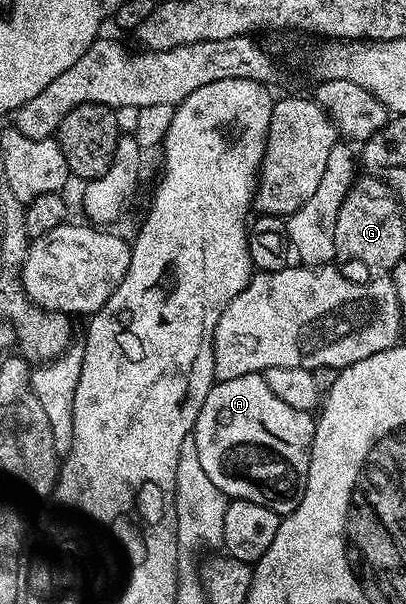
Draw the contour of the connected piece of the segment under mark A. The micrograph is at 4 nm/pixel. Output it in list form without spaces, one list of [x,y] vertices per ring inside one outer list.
[[[259,373],[215,382],[214,387],[208,393],[208,397],[204,397],[204,405],[200,409],[200,417],[196,417],[196,425],[194,426],[192,437],[196,441],[196,453],[200,453],[200,465],[204,465],[204,473],[208,473],[208,477],[216,485],[216,489],[223,491],[230,499],[256,501],[256,505],[264,505],[281,517],[283,515],[291,515],[296,509],[296,505],[300,505],[300,501],[306,492],[310,450],[314,444],[315,422],[315,416],[311,412],[292,409],[292,405],[287,405],[285,401],[280,401],[280,397],[276,397],[276,393],[272,393],[272,389],[268,389],[268,381],[265,374]]]

